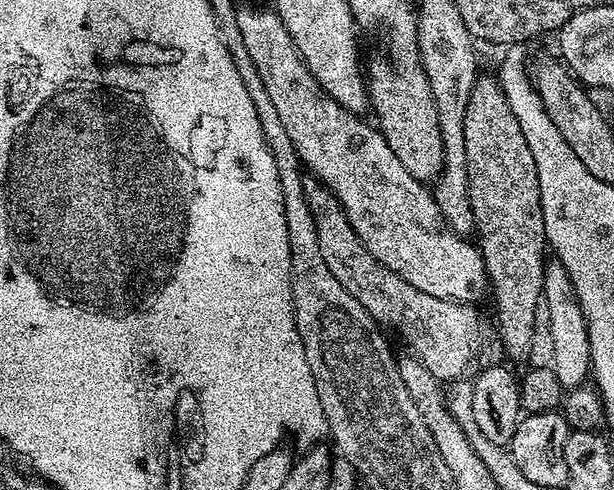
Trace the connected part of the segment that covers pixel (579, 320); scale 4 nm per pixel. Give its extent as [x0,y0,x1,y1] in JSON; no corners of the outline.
[542,261,590,389]

